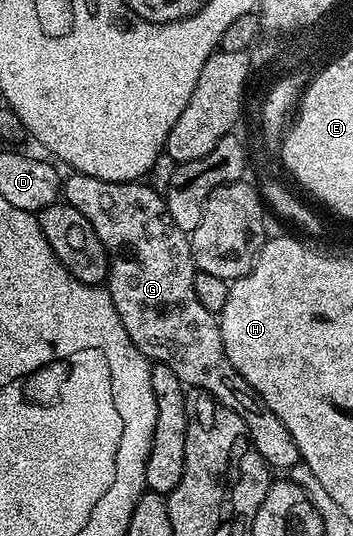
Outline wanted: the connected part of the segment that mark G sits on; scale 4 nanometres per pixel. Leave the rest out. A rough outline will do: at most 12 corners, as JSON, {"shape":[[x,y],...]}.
{"shape":[[77,171],[62,199],[105,246],[133,346],[245,422],[268,468],[285,422],[197,302],[188,233],[147,182]]}

